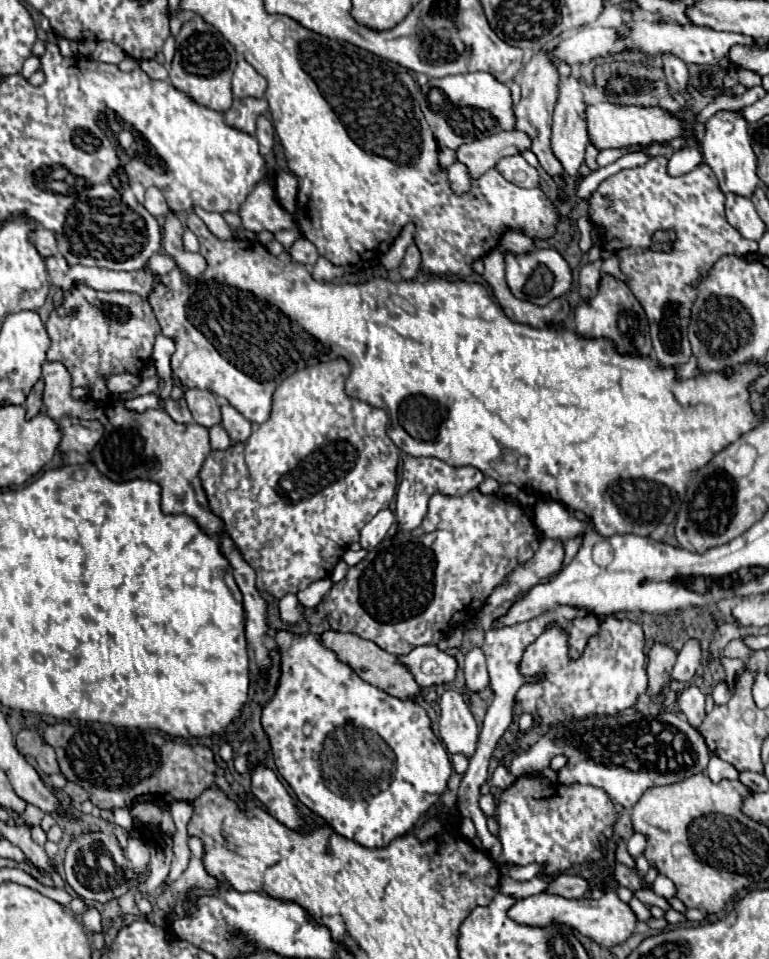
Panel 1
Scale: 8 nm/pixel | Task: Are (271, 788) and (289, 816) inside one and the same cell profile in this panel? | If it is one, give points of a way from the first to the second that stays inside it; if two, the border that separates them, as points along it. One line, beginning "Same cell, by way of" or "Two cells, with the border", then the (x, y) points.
Same cell, by way of (288, 810)

